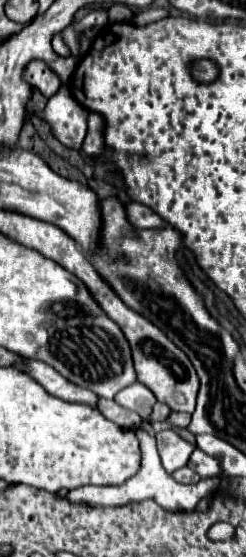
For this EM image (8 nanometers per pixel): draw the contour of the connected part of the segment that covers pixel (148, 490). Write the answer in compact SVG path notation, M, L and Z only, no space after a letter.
M142 423L140 427L136 427L138 439L142 443L142 451L144 451L144 459L142 459L142 467L138 471L138 475L134 475L134 479L130 479L130 483L122 483L122 485L114 485L114 487L94 487L94 485L84 485L78 487L74 491L68 491L66 499L70 499L70 503L86 503L90 507L100 505L100 507L122 507L122 505L130 505L130 503L138 503L138 501L146 501L152 499L156 501L160 507L168 509L168 511L182 511L182 509L194 509L196 503L210 495L216 489L216 481L214 479L202 479L194 485L182 485L176 483L172 479L172 475L168 475L162 466L159 454L157 452L157 444L155 441L155 432L150 423Z

